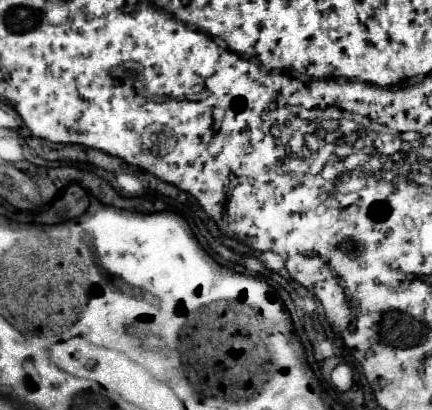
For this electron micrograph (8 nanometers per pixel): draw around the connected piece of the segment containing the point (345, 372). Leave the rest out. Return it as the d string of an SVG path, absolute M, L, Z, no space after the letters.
M338 364L332 370L332 384L340 390L340 392L348 392L352 388L352 370L346 364Z

